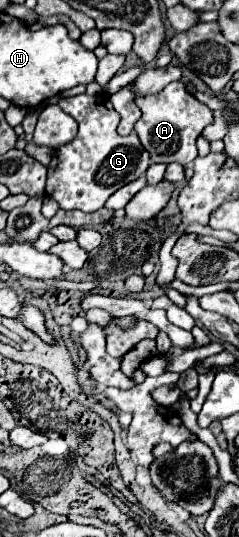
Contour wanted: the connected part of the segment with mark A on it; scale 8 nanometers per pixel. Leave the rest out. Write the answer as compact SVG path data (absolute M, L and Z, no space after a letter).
M181 80L167 84L157 94L137 96L135 102L143 112L135 124L135 132L143 148L151 154L151 162L163 162L163 164L179 162L185 166L197 158L195 140L203 132L203 128L213 122L213 116L209 108L205 108L205 104L201 104L193 94L185 90L185 84Z

